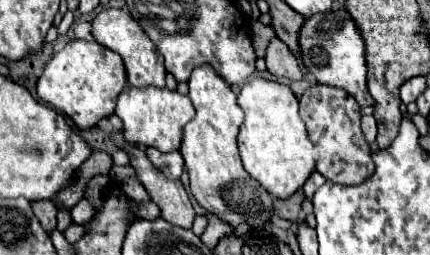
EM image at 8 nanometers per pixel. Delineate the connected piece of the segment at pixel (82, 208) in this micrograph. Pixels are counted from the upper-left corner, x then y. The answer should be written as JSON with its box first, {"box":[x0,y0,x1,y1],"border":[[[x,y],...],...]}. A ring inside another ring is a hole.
{"box":[70,200,94,224],"border":[[[80,200],[72,210],[70,210],[70,216],[72,216],[72,224],[86,224],[94,214],[94,208],[88,200]]]}

